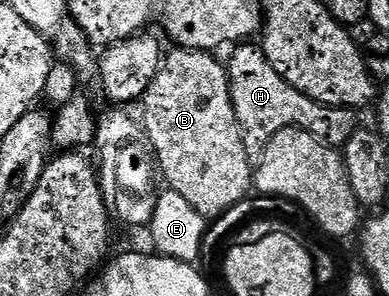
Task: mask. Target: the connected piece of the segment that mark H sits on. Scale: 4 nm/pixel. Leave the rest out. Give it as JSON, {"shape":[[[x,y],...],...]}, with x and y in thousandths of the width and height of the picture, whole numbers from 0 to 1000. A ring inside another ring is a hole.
{"shape":[[[622,145],[599,169],[586,203],[586,257],[591,267],[591,331],[607,382],[612,426],[622,436],[622,470],[635,517],[671,520],[684,480],[697,476],[725,436],[779,436],[805,463],[830,466],[841,490],[884,497],[895,470],[925,432],[923,385],[907,368],[825,355],[792,321],[761,307],[689,213],[671,162],[653,145]]]}

